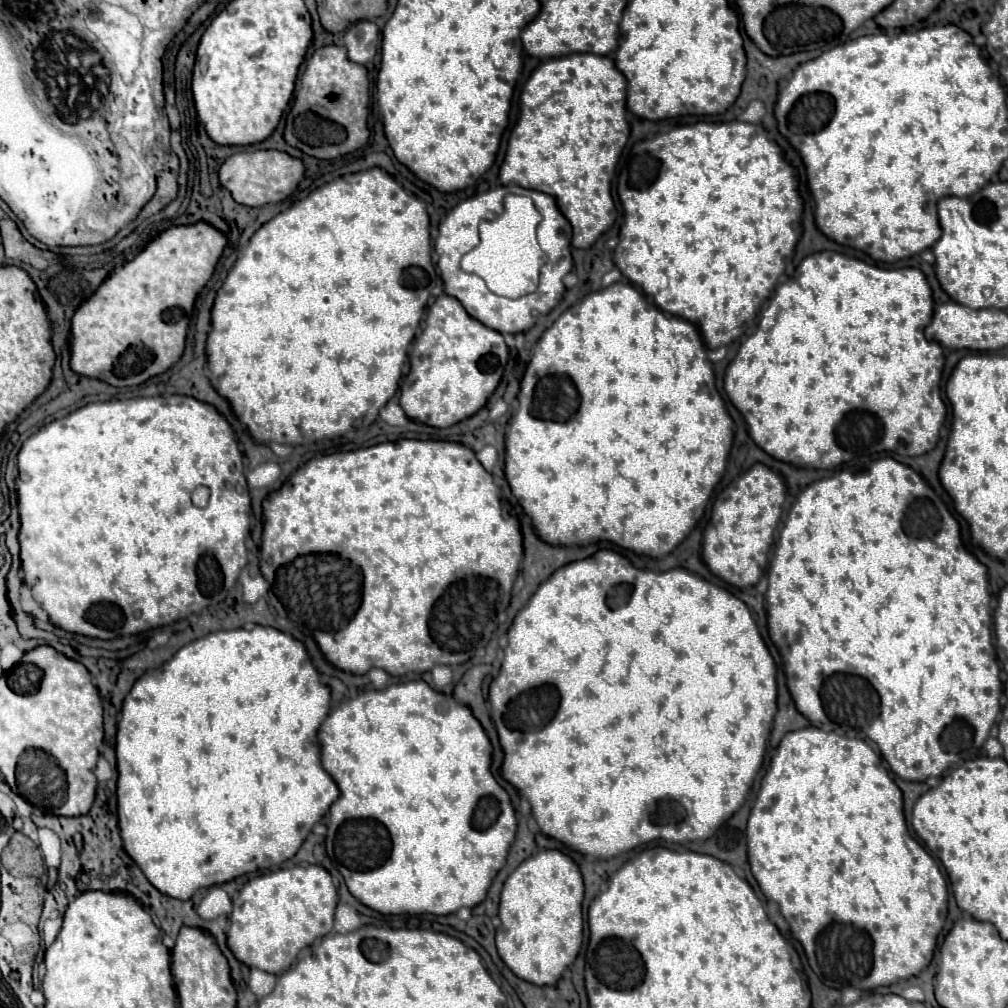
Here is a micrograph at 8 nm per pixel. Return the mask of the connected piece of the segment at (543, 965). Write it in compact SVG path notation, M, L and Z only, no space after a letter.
M541 850L535 856L529 856L507 878L501 892L501 904L499 904L501 928L497 930L495 936L499 956L519 978L533 982L537 986L553 986L553 982L561 978L563 970L569 964L573 964L573 960L579 954L583 942L581 902L583 902L583 876L571 856L559 850Z

